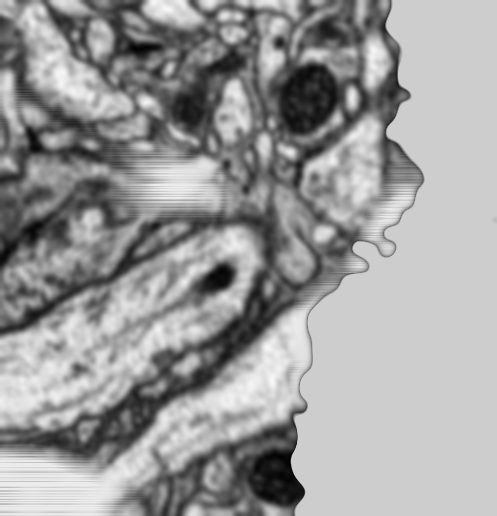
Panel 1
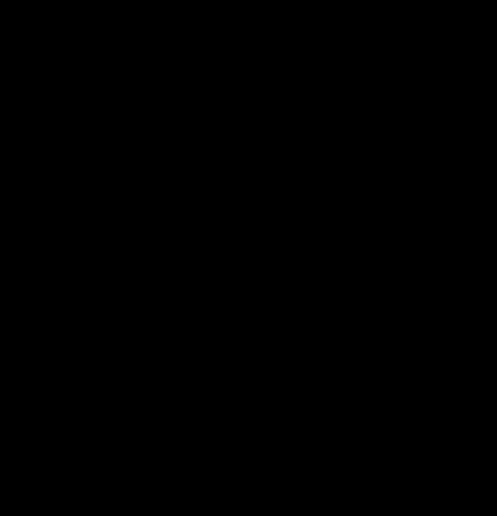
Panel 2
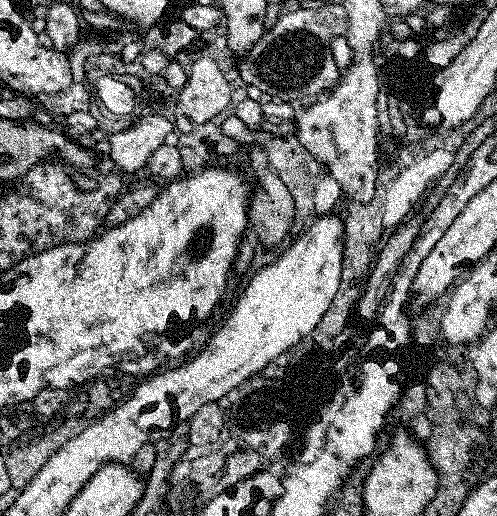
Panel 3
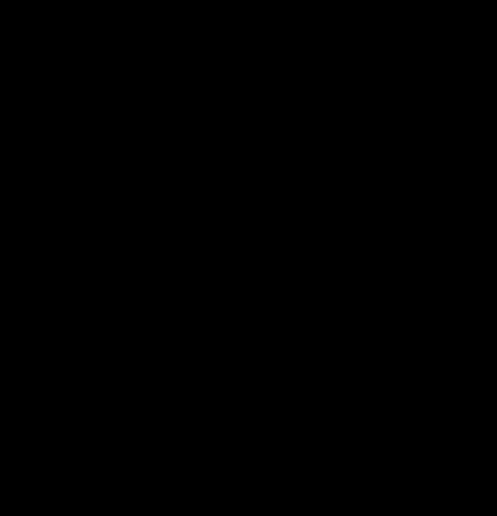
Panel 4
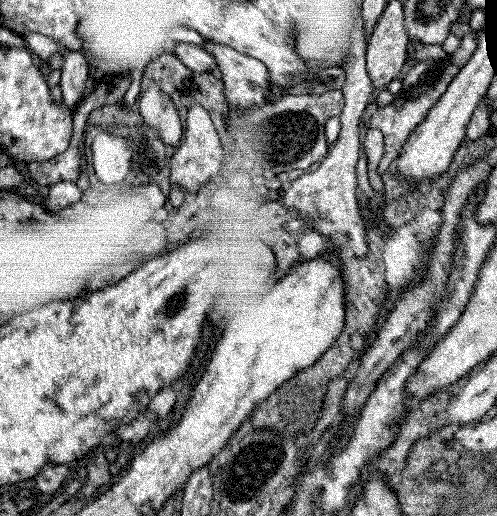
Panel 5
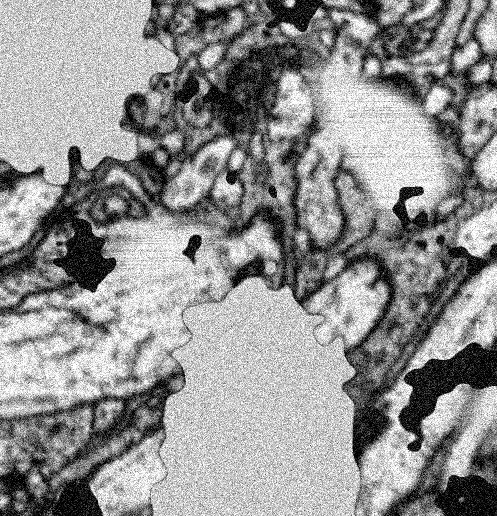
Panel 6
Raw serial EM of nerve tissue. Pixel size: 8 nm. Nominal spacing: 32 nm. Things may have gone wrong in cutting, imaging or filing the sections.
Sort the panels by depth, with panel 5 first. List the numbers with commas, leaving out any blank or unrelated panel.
5, 3, 1, 6

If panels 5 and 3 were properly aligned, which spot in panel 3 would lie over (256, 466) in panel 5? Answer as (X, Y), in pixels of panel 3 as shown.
(268, 404)

